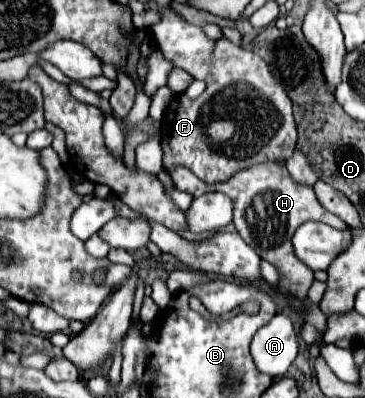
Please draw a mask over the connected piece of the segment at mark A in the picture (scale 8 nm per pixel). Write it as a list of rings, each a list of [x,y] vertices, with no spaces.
[[[278,314],[274,320],[264,324],[254,334],[250,354],[254,356],[254,364],[262,374],[272,378],[286,374],[298,356],[298,334],[294,332],[292,320]]]

